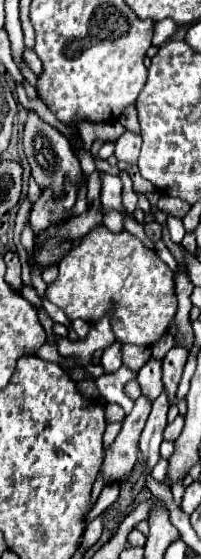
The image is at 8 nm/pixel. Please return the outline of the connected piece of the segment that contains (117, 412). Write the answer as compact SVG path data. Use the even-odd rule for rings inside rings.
M108 403L106 405L106 421L108 423L116 423L116 421L122 421L124 419L124 411L120 405L116 403Z

